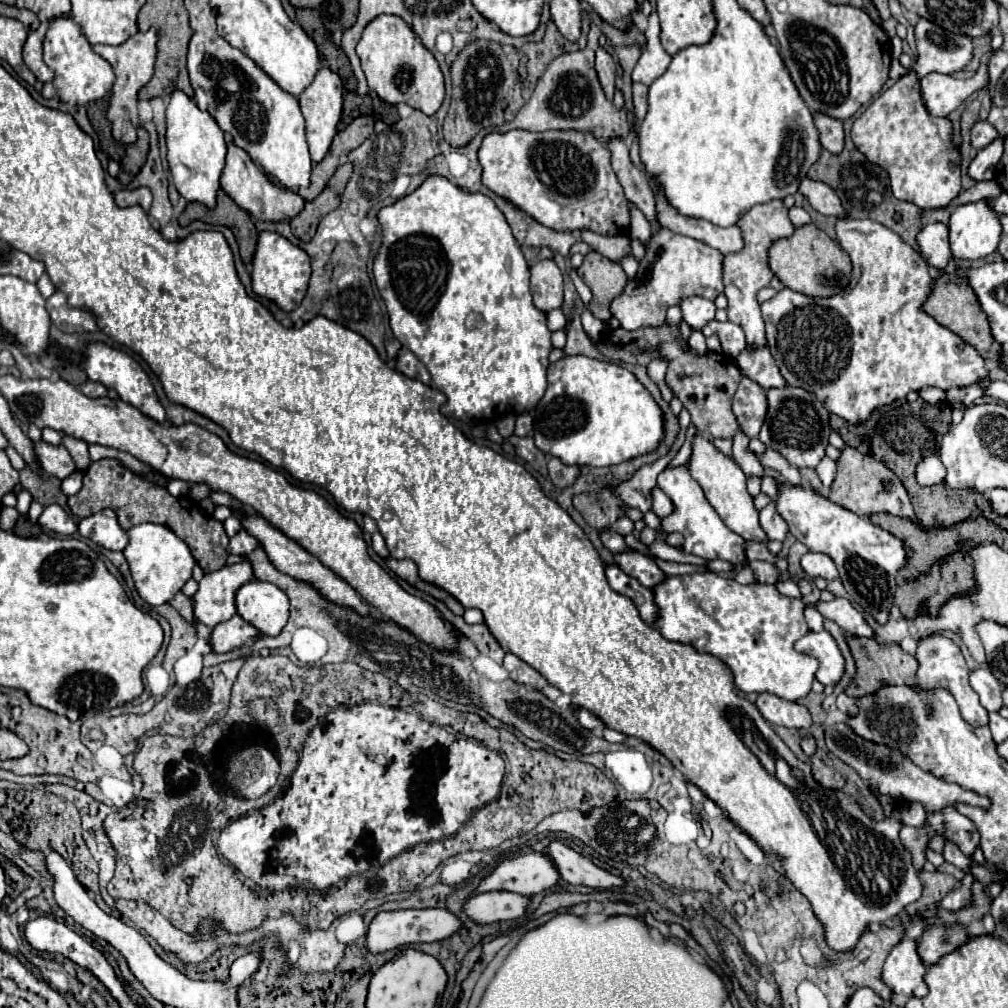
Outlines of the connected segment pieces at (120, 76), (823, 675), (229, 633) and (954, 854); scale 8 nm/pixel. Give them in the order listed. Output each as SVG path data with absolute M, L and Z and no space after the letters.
M154 29L146 31L146 33L136 33L132 35L126 43L122 45L94 45L94 51L98 55L102 55L114 69L116 73L116 81L112 87L112 95L110 95L110 107L108 107L108 121L112 125L112 135L114 139L122 141L122 143L134 143L136 141L136 129L140 125L138 121L138 109L136 109L136 97L140 87L144 87L152 73L154 73L154 59L156 59L156 41L158 35Z
M824 629L818 633L808 631L804 637L800 637L794 643L794 649L818 659L820 667L816 671L816 679L822 685L836 685L838 683L838 679L844 673L844 657L828 631L824 631Z
M234 615L226 623L220 623L212 629L210 645L216 653L228 653L230 649L252 643L256 637L260 637L260 631L244 621L240 615Z
M946 841L946 847L944 847L944 853L942 853L942 855L944 855L944 859L946 859L948 863L964 869L965 874L971 872L971 858L964 855L960 849L958 849L956 845L952 845L950 841Z

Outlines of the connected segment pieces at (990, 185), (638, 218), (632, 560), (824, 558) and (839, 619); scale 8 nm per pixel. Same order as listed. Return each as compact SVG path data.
M994 179L978 181L974 187L962 191L962 193L950 203L950 207L962 205L962 203L970 203L970 201L978 201L978 199L996 199L1000 193L1002 193L1002 189L1000 189L1000 185L998 185Z
M628 201L628 207L630 207L630 237L636 237L642 243L646 243L646 239L652 235L652 225L646 219L646 215L642 215L638 207L634 207L634 203Z
M624 551L614 555L616 565L630 577L636 577L644 587L658 585L666 575L660 571L660 567L654 563L652 557L640 553L640 551Z
M808 551L802 557L802 569L808 577L824 577L826 581L832 581L838 577L838 569L834 561L826 553L814 553Z
M834 597L832 601L820 601L818 599L816 603L810 603L808 607L814 607L824 617L836 621L850 635L858 635L858 637L872 637L874 635L872 627L866 623L864 615L860 611L856 611L852 607L852 603L844 597Z

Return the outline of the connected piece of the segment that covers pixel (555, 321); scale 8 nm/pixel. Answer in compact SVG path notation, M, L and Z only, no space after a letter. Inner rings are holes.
M552 309L548 313L548 329L558 331L558 329L564 329L564 325L566 325L566 317L564 317L562 309Z

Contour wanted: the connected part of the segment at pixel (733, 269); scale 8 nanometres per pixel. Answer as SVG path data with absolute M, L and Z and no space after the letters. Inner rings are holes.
M768 201L762 205L754 205L738 223L744 237L744 247L736 253L724 255L724 295L728 297L728 319L738 323L744 333L748 345L766 345L764 337L764 319L760 315L760 305L756 301L756 293L762 287L768 287L774 273L768 267L768 249L774 239L792 235L794 225L788 219L788 209L782 201Z

